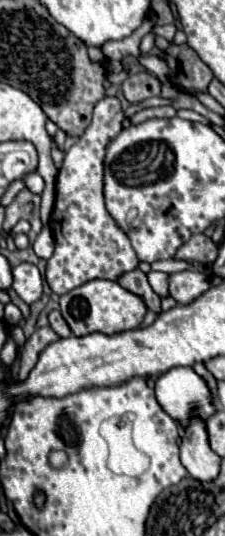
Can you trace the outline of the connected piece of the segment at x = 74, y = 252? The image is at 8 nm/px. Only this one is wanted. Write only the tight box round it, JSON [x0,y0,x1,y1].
[45,96,139,296]

